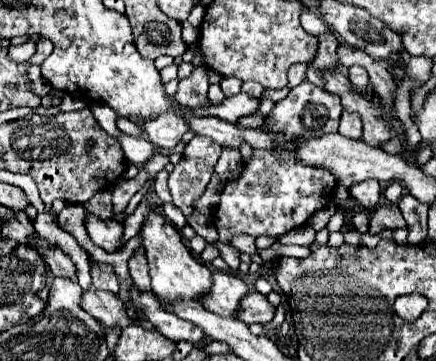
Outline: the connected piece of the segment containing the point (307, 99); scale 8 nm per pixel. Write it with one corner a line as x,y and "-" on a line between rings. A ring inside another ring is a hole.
303,80
299,86
295,86
287,94
287,98
283,98
281,102
275,104
275,108
269,114
271,122
269,122
267,130
283,132
283,136
287,140
323,136
323,134
329,134
329,132
337,132
341,112
343,112
343,106
341,106
341,98
337,94
329,94
323,88
311,84
309,80

